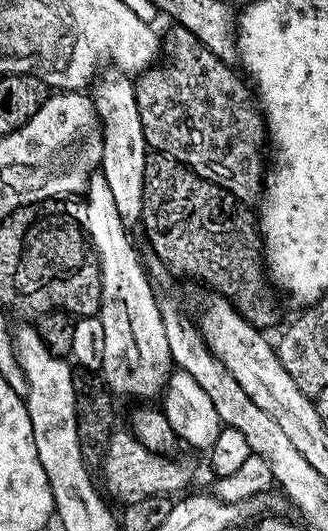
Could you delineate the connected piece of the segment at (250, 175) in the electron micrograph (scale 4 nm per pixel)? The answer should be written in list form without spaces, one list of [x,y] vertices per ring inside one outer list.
[[[177,24],[169,28],[171,30],[161,39],[160,50],[164,58],[166,54],[170,66],[155,64],[133,79],[136,108],[140,112],[147,147],[167,154],[191,169],[196,176],[226,189],[240,203],[257,203],[264,190],[262,145],[267,145],[268,135],[266,119],[262,117],[251,87],[238,79],[239,71],[231,63],[212,56],[191,30]]]

